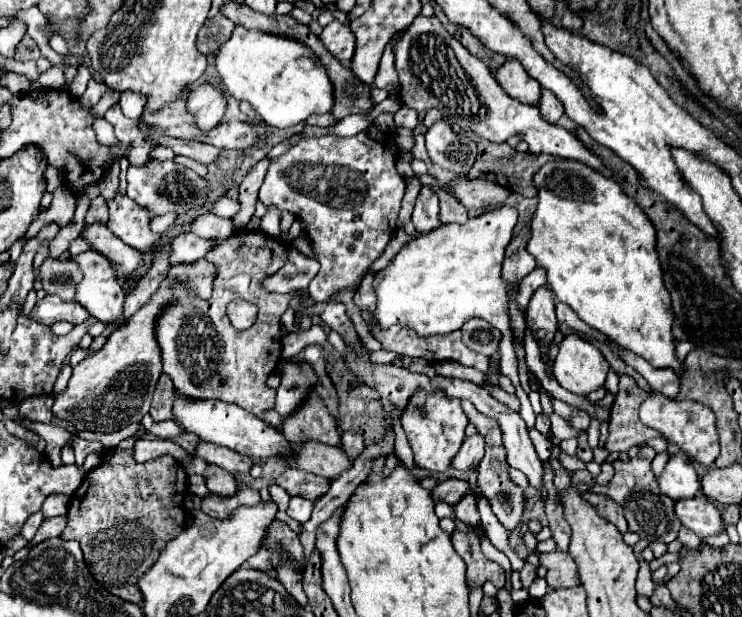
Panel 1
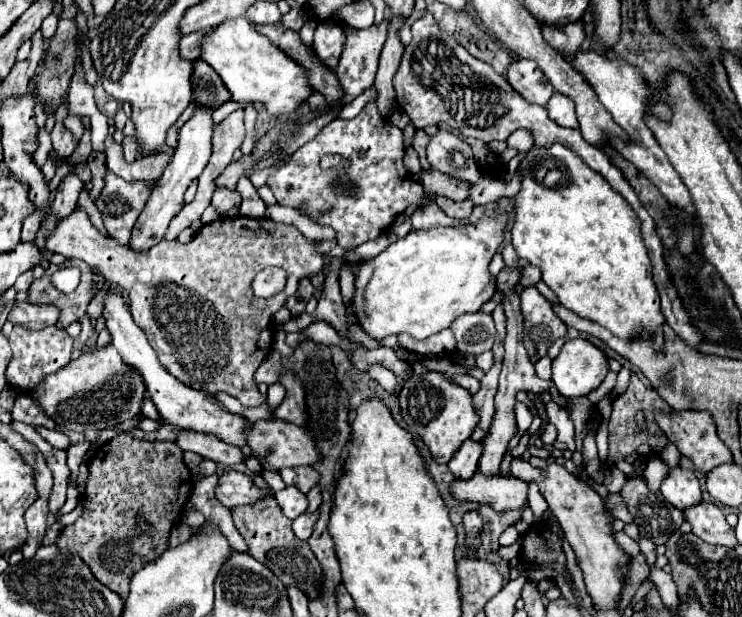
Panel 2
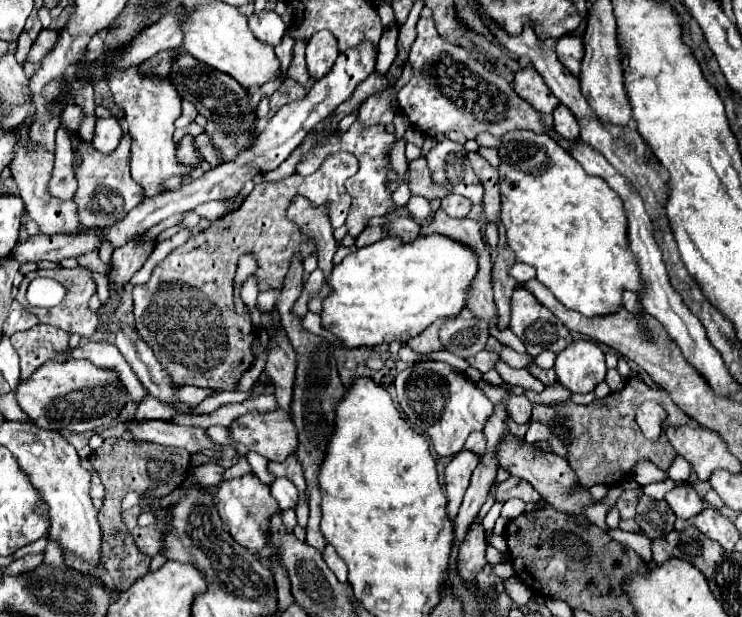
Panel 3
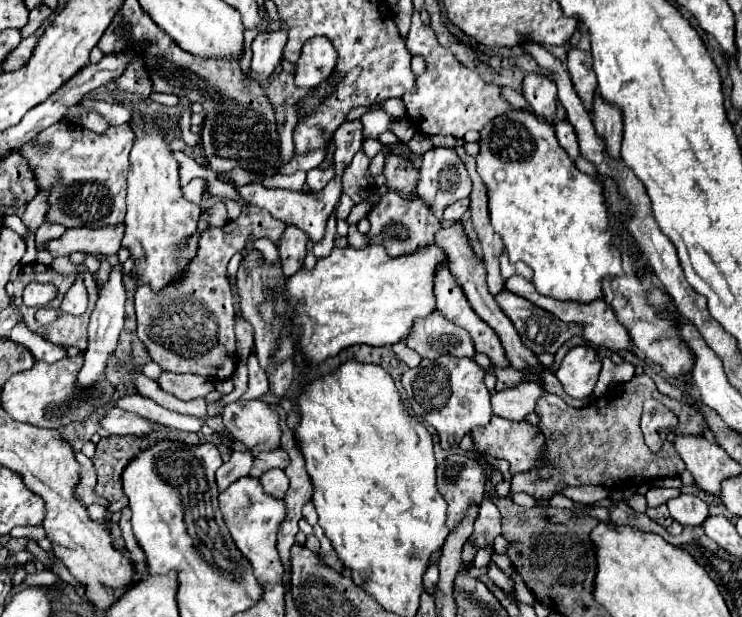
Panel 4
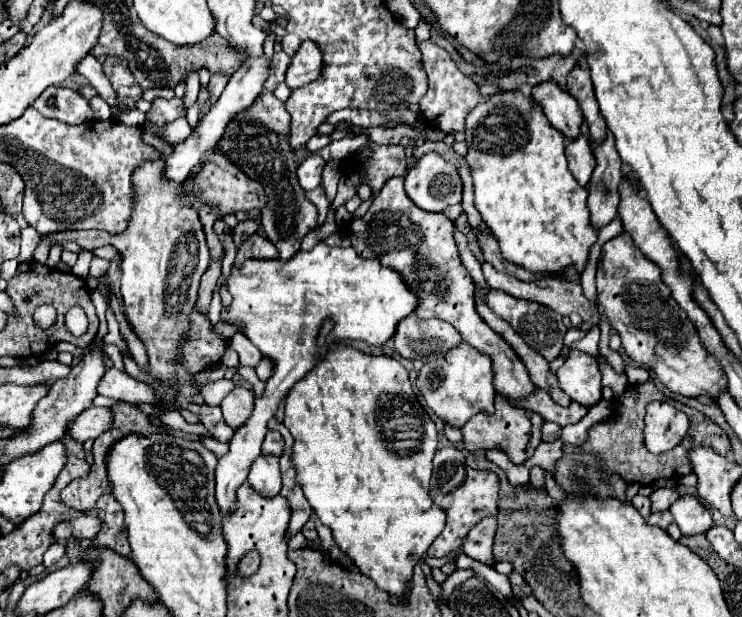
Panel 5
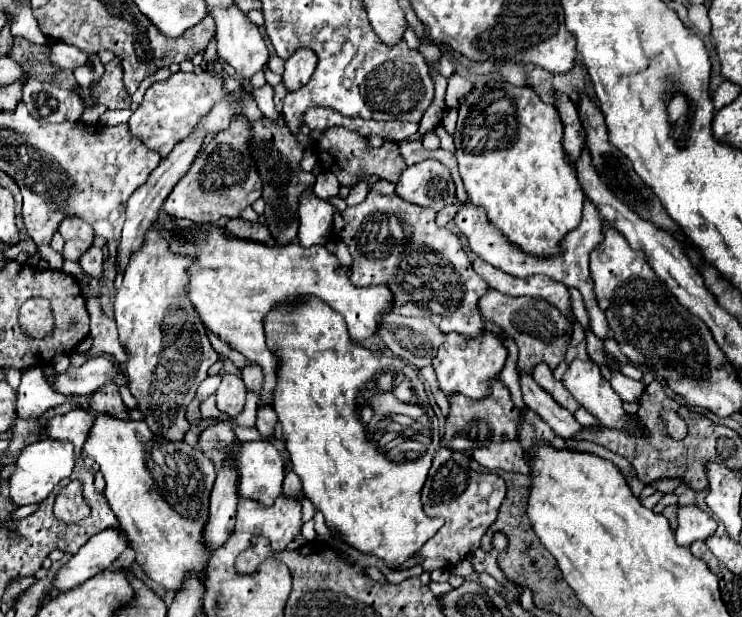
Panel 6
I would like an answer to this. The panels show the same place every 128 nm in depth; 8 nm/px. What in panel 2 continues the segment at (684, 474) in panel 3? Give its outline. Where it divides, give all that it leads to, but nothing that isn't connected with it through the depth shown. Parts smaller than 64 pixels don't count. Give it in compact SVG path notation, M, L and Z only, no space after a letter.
M670 444L668 448L664 448L664 452L662 452L660 456L664 458L664 462L668 464L668 468L670 468L670 470L674 470L674 468L678 468L678 466L680 466L680 458L682 458L682 454L678 452L678 448L676 448L674 444Z

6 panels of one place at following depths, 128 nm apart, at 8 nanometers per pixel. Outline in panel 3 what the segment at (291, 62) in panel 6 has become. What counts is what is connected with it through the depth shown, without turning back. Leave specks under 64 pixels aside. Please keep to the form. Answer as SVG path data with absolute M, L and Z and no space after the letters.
M328 30L316 32L308 44L306 44L306 68L310 78L318 80L328 74L328 70L334 66L338 58L336 38Z

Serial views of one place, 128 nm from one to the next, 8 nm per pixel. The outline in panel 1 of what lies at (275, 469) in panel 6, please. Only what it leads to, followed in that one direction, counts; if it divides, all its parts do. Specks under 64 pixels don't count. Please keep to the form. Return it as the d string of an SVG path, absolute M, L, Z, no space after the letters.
M292 496L290 498L290 504L288 504L288 510L286 514L298 522L306 522L312 514L312 502L310 500L304 500L302 496Z

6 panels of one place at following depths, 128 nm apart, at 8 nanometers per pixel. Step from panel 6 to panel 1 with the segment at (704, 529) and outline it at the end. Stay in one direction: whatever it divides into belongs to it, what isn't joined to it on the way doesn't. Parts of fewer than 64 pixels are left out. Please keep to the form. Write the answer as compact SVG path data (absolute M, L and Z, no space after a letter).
M682 452L670 456L670 462L666 464L658 484L660 492L672 500L686 500L700 494L698 474L692 466L692 460Z

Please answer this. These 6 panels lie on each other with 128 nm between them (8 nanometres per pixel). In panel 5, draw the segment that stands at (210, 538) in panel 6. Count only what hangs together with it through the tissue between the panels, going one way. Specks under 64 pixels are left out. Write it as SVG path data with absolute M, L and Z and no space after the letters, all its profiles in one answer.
M320 242L314 250L310 252L296 252L288 262L282 258L274 260L260 260L260 258L248 258L244 264L232 266L232 272L224 284L224 288L232 294L232 302L228 308L220 312L220 320L234 324L246 338L262 352L264 358L268 358L274 364L272 376L266 380L264 394L254 400L254 410L246 424L236 428L234 438L230 440L230 450L218 458L216 466L216 502L222 512L222 516L230 516L236 504L236 490L246 482L248 476L248 464L256 456L260 456L260 446L264 440L264 434L268 430L268 420L276 414L280 402L296 384L296 380L304 378L308 370L314 368L314 364L324 356L324 348L316 348L316 336L318 328L324 318L334 320L334 330L332 330L332 340L364 340L368 344L384 344L392 332L396 330L396 324L400 318L408 316L416 308L416 298L408 288L404 288L400 276L392 272L390 268L384 268L378 260L364 260L360 258L352 248L330 248L328 244Z

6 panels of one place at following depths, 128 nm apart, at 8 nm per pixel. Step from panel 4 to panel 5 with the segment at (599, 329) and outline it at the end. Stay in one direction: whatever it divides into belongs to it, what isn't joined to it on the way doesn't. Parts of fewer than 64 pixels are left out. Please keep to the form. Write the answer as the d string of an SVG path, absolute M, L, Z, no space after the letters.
M488 262L482 264L482 270L484 270L484 278L488 280L490 288L494 288L494 290L502 290L502 292L506 292L506 294L510 294L510 296L514 296L514 298L524 298L524 300L540 302L540 304L544 304L544 306L554 308L554 310L556 310L558 314L562 314L562 316L570 316L572 312L578 312L584 322L588 322L588 324L598 324L598 312L596 312L596 308L584 298L580 284L572 284L572 282L566 282L566 280L560 280L560 278L554 278L554 280L552 280L552 278L540 278L540 280L536 280L536 282L522 282L522 280L518 280L518 278L514 278L514 276L508 276L508 274L504 274L504 272L494 270L494 266L488 264Z

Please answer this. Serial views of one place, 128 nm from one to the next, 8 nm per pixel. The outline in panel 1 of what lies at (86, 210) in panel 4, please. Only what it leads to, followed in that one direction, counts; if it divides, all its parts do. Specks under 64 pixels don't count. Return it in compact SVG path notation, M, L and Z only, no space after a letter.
M118 192L112 200L108 200L108 210L110 220L106 226L124 244L146 252L160 238L160 234L154 234L150 230L150 214L144 210L144 206L136 204L128 196Z

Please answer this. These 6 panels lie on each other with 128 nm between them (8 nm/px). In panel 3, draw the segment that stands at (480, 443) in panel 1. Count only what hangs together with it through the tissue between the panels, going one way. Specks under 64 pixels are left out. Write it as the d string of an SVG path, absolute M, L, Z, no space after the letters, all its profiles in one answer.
M460 450L444 470L444 488L446 488L446 498L448 498L446 512L448 512L450 520L454 520L458 514L462 496L470 484L472 472L478 466L478 462L480 462L480 458L474 452Z

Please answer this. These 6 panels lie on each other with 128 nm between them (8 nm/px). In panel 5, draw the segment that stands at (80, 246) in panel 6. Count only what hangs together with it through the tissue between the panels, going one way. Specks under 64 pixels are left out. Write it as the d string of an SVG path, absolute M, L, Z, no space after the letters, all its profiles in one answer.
M82 248L80 252L78 252L78 260L76 260L76 264L72 266L72 274L76 274L76 276L80 276L82 280L88 276L88 268L90 268L90 262L94 260L94 250L86 250L86 248Z

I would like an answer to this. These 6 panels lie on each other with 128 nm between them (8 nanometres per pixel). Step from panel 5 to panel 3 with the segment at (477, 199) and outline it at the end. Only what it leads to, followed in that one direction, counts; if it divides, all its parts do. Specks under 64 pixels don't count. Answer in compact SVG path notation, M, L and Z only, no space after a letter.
M512 130L512 132L506 132L500 140L502 140L502 146L498 146L498 156L500 156L498 176L500 176L500 200L502 200L502 224L506 226L508 246L516 252L516 260L524 264L532 264L536 268L536 280L540 280L566 308L576 310L584 316L604 316L608 312L616 312L616 308L622 308L624 290L632 290L640 294L640 280L636 280L636 260L632 260L632 254L628 252L628 242L624 236L626 216L622 210L620 196L616 196L616 192L612 192L612 188L602 178L586 174L584 168L546 134L536 134L532 130Z

